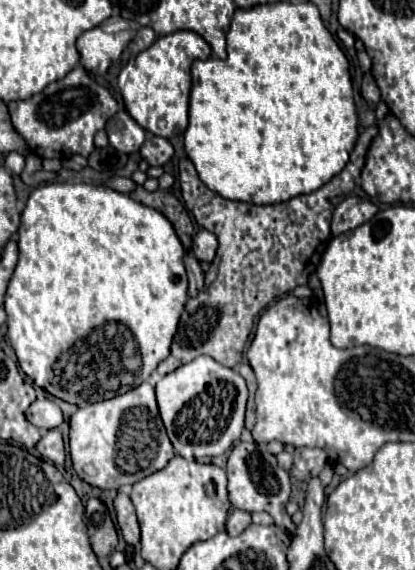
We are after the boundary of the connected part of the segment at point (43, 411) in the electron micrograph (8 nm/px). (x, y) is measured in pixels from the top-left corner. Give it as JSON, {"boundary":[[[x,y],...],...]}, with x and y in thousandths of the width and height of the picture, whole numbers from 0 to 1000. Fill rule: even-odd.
{"boundary":[[[89,700],[70,711],[70,718],[60,721],[65,739],[75,739],[84,749],[113,756],[113,753],[133,753],[152,742],[152,728],[147,718],[118,704],[118,700]]]}

